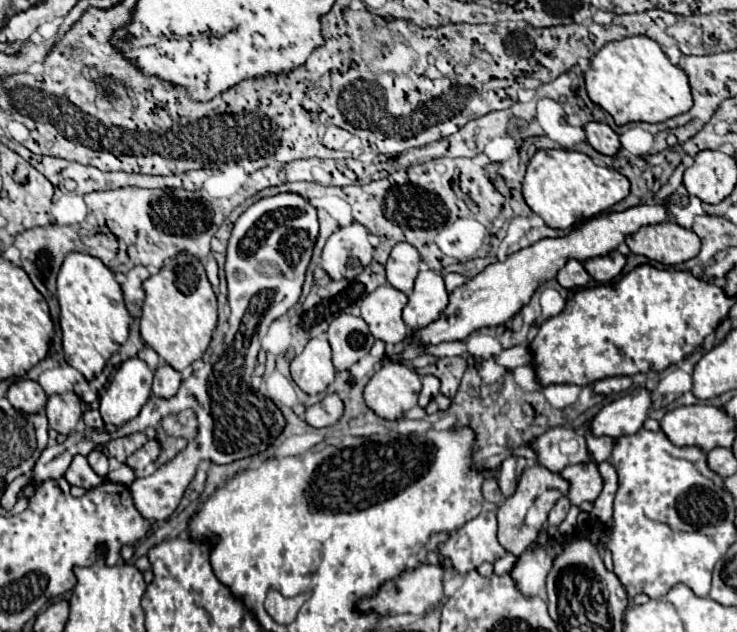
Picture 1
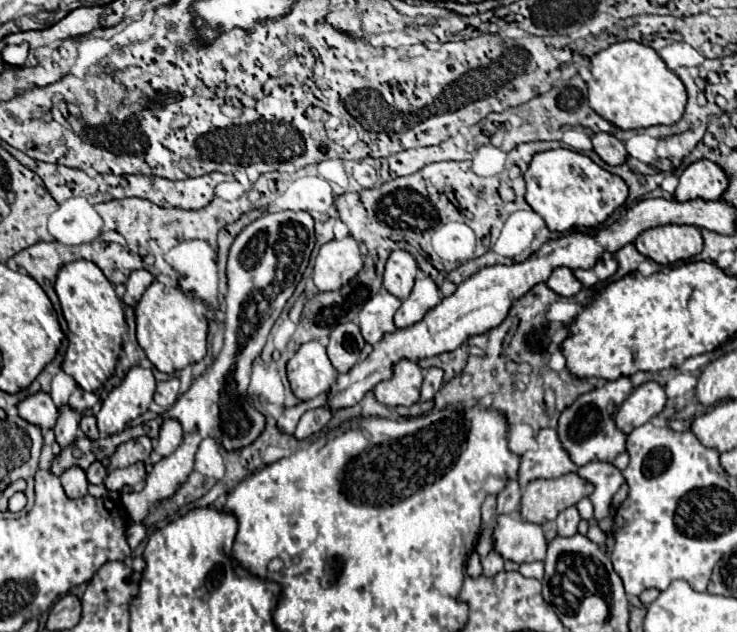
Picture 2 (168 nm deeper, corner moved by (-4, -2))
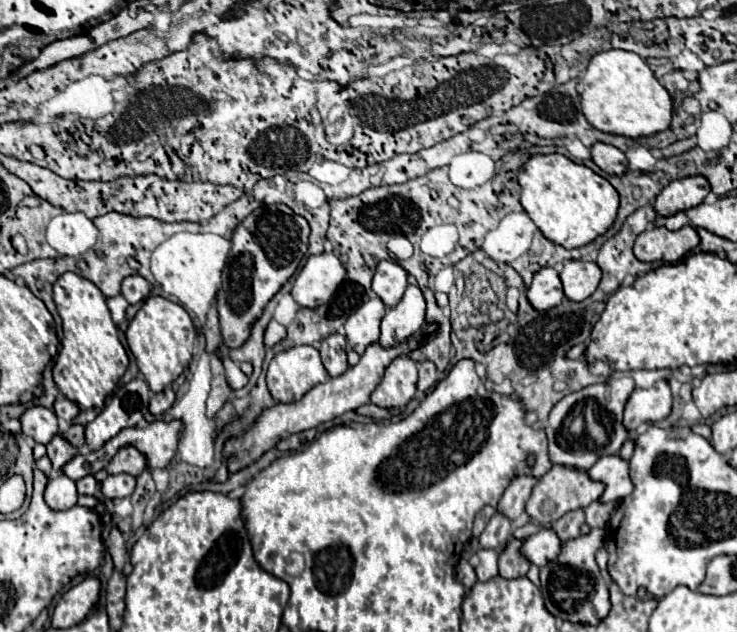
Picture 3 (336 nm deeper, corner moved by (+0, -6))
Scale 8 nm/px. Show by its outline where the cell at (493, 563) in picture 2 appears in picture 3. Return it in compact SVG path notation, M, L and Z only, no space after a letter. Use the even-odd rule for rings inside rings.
M479 550L477 556L479 556L479 560L481 560L479 566L475 568L477 578L479 578L481 582L487 582L489 578L497 576L497 552L495 552L495 550Z

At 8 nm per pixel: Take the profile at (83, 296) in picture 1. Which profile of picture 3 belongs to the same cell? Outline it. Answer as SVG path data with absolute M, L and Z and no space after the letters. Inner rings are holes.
M69 272L53 284L53 298L63 320L63 342L53 366L53 379L61 394L79 408L101 408L129 366L127 352L117 336L107 300L93 282Z

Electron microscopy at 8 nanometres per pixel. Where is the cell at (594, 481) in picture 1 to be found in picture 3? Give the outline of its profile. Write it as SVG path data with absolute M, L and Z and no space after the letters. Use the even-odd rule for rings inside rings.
M619 454L601 456L597 464L587 472L593 480L605 484L605 492L599 498L601 502L611 502L617 498L625 498L633 492L633 482L629 476L629 462Z

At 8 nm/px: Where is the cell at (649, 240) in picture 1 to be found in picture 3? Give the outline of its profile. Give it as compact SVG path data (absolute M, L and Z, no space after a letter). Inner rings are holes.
M663 226L645 230L635 240L635 256L643 262L679 262L699 244L699 234L693 226L681 230L667 230Z

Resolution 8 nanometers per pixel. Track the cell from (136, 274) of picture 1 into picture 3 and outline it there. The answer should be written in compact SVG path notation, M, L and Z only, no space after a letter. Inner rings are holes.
M139 274L127 276L121 282L121 294L125 296L125 300L129 304L137 304L149 296L149 282L145 278L141 278Z

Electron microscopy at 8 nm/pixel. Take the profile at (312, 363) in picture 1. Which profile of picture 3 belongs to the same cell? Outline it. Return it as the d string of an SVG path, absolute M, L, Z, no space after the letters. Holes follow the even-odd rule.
M293 346L279 352L267 368L267 388L275 402L295 402L325 380L327 370L313 346Z

